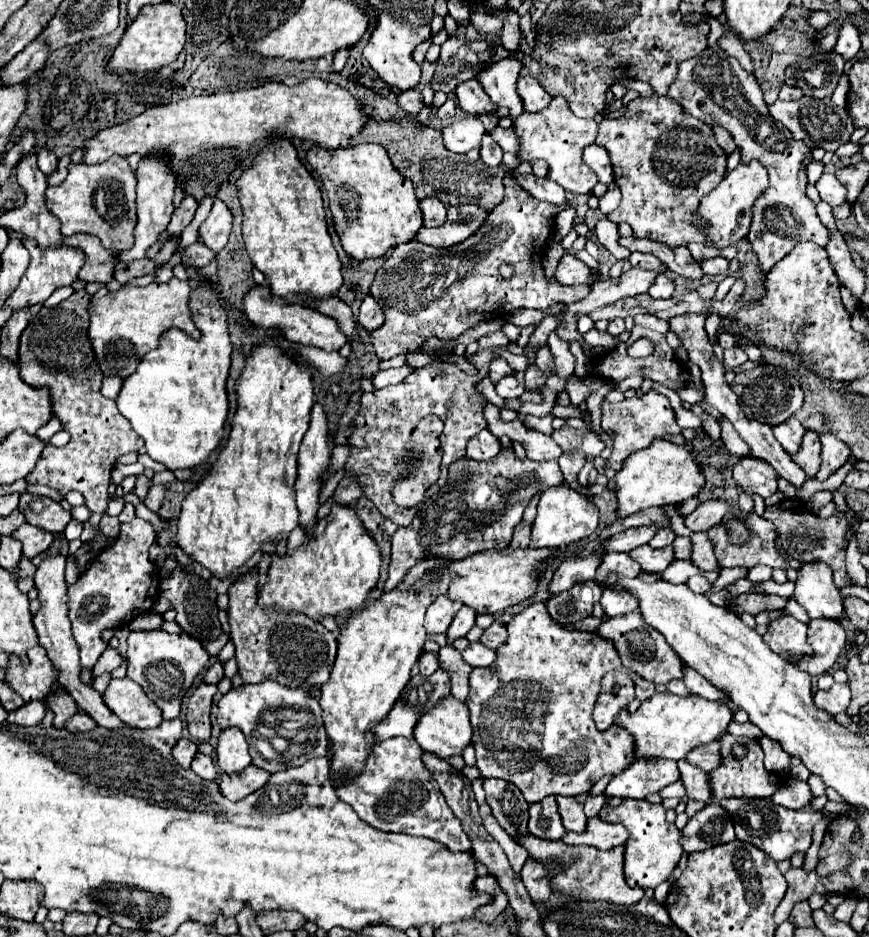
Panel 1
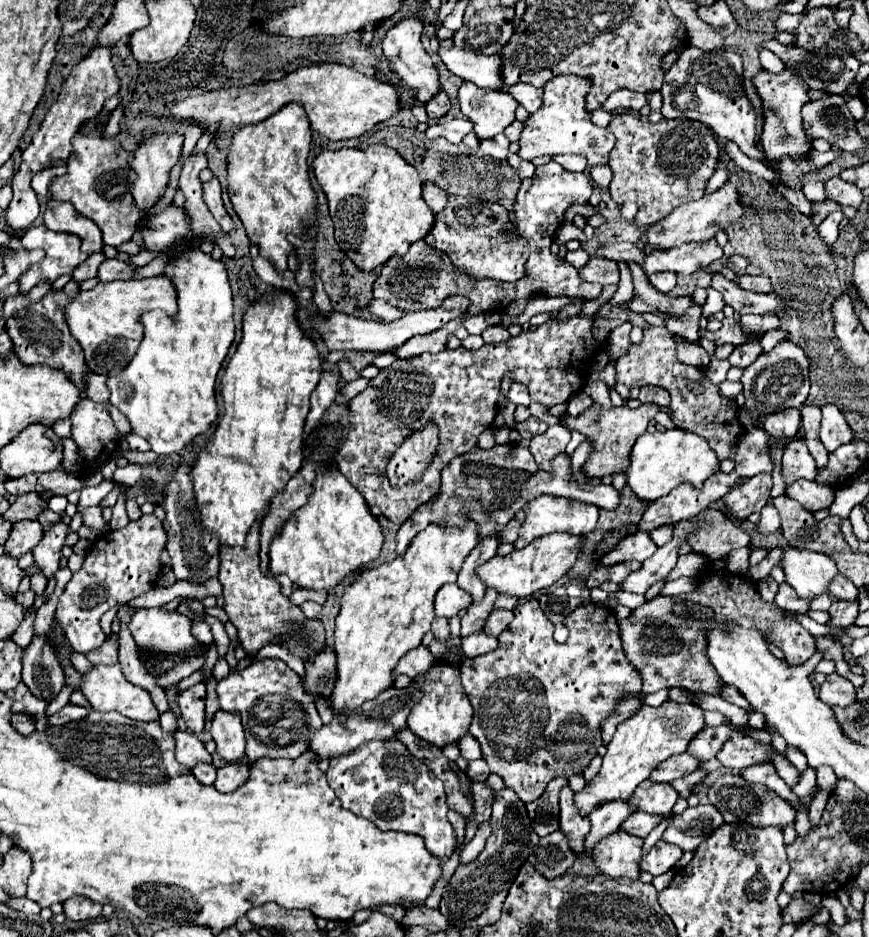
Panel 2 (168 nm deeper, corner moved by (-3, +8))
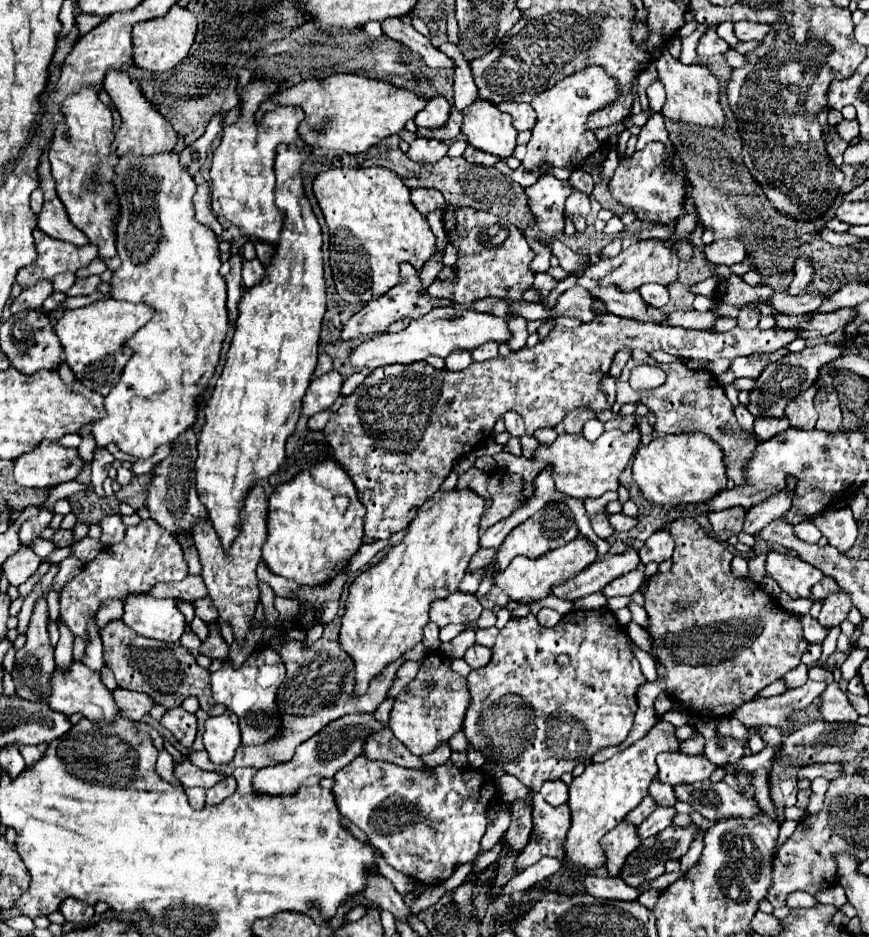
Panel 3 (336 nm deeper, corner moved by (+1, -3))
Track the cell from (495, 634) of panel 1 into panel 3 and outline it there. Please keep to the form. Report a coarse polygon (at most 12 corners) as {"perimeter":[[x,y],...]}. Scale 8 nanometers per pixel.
{"perimeter":[[496,627],[478,629],[476,643],[492,647],[498,635]]}

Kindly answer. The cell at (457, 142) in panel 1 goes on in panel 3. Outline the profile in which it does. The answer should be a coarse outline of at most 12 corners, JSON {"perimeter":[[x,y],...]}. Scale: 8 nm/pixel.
{"perimeter":[[416,139],[408,149],[412,161],[436,163],[448,145],[438,139]]}

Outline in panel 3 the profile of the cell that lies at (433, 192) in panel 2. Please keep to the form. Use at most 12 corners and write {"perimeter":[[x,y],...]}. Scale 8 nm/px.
{"perimeter":[[412,189],[412,203],[428,215],[444,207],[436,189]]}

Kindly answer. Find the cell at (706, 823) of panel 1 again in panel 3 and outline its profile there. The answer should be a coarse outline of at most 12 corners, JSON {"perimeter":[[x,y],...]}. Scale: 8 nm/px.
{"perimeter":[[670,825],[626,859],[632,887],[660,877],[668,859],[690,849],[700,827]]}

